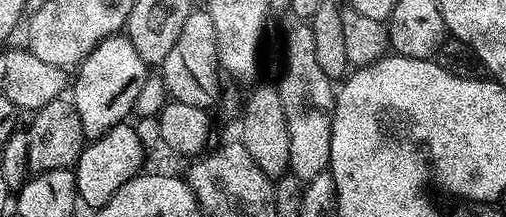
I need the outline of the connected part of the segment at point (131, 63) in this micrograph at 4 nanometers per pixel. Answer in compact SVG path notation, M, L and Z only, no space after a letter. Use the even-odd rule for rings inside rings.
M109 35L96 49L81 60L76 68L77 80L71 83L71 101L83 121L86 136L96 137L133 115L135 97L143 89L143 81L151 74L150 64L135 49L128 35ZM73 91L73 95L72 95Z

